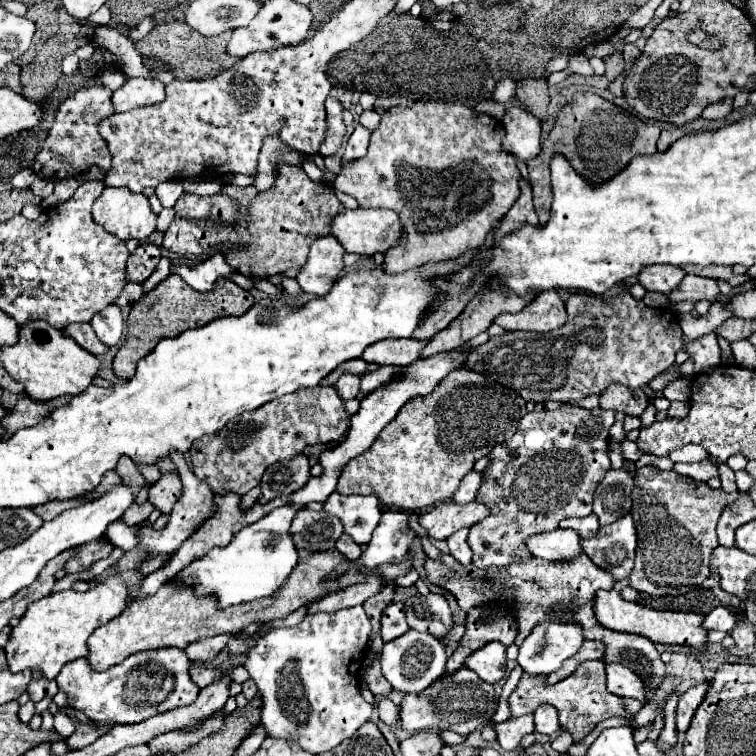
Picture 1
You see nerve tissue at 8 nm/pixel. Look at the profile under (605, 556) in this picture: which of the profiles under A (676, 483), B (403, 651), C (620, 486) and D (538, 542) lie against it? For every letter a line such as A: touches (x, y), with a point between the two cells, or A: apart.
A: touches (636, 543)
B: apart
C: touches (615, 520)
D: touches (580, 546)

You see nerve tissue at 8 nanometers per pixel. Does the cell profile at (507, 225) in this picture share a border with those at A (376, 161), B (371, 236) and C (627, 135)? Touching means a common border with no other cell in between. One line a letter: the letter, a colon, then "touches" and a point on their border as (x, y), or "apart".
A: touches (514, 201)
B: apart
C: touches (532, 201)

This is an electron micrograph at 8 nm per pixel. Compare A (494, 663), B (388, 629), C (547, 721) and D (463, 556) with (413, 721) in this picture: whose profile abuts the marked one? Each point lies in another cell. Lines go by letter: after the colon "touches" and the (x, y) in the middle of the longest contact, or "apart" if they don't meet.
A: touches (478, 675)
B: apart
C: apart
D: apart

